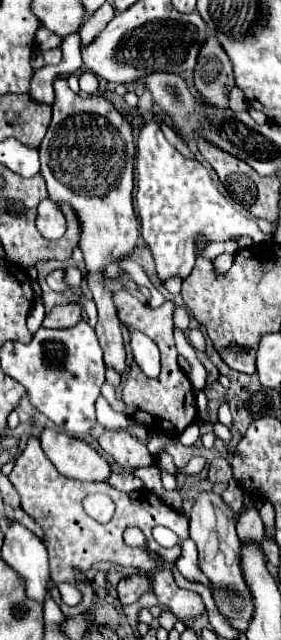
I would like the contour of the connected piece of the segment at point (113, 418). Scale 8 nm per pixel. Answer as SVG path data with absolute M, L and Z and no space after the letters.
M99 396L99 398L97 398L95 408L97 408L97 422L99 422L103 428L117 430L117 428L127 428L127 426L131 426L131 424L125 420L125 416L123 416L123 414L119 414L119 412L113 412L113 410L111 410L109 402L107 402L103 396Z

